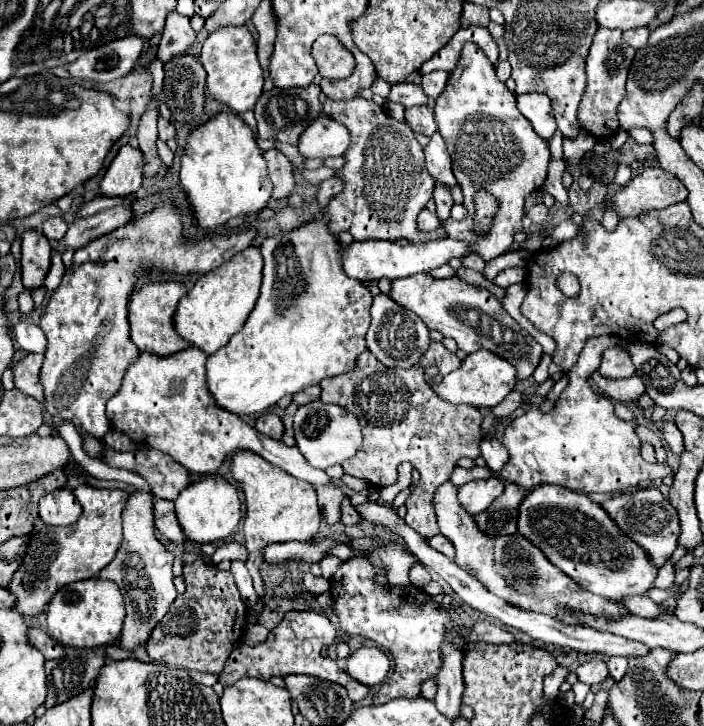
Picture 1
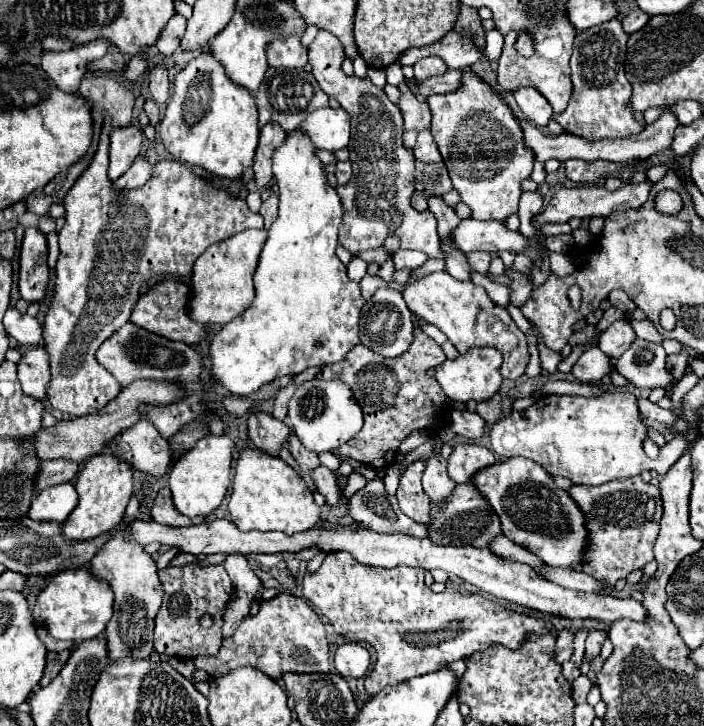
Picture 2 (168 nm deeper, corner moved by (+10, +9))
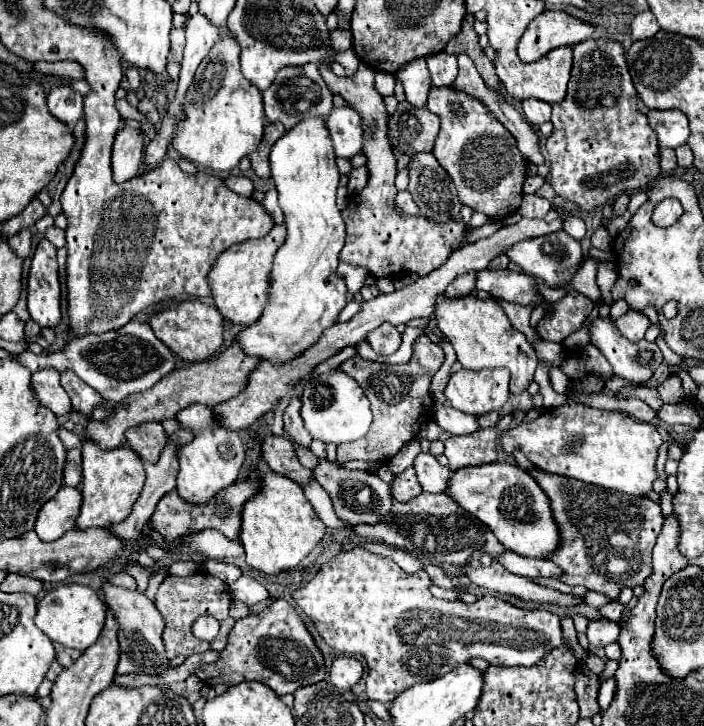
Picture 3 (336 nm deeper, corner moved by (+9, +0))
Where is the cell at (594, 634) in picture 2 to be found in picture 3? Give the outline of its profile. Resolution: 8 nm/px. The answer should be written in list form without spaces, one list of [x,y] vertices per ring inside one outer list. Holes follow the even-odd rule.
[[[593,620],[587,626],[587,638],[591,646],[607,646],[619,638],[619,624],[611,620]]]

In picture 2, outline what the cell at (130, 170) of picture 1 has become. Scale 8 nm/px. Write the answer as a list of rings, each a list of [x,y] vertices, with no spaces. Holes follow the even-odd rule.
[[[134,125],[116,127],[110,135],[110,181],[116,181],[122,173],[126,173],[132,161],[138,157],[142,147],[142,131]]]

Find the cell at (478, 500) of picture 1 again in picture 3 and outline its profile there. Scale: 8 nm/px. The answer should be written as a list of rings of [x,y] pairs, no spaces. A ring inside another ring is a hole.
[[[505,414],[497,426],[481,428],[471,436],[451,436],[445,442],[445,456],[449,458],[449,470],[457,472],[465,466],[481,466],[497,460],[497,438],[511,424],[513,414]]]

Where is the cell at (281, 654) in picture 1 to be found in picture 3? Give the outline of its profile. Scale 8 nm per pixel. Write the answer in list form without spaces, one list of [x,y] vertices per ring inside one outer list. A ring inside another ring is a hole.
[[[275,600],[267,610],[251,614],[235,622],[227,648],[215,664],[205,664],[195,670],[203,684],[239,684],[245,680],[257,680],[267,684],[277,696],[291,694],[295,688],[317,684],[325,680],[325,658],[309,634],[303,618],[287,600]]]

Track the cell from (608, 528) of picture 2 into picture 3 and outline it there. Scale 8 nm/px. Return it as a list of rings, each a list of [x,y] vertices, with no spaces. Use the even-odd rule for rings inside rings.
[[[535,470],[531,476],[551,498],[555,520],[559,522],[559,528],[563,528],[563,546],[551,556],[565,572],[559,580],[601,592],[611,600],[619,596],[623,586],[633,588],[645,582],[651,574],[651,550],[665,520],[659,502],[653,502],[647,496],[629,496],[599,486],[587,486],[573,478],[543,474],[543,470]]]

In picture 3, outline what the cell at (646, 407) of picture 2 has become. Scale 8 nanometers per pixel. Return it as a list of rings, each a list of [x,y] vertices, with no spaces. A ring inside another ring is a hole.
[[[621,398],[619,410],[629,412],[639,422],[653,422],[657,418],[657,412],[651,406],[647,406],[643,400],[637,400],[637,398],[629,398],[629,400]]]

